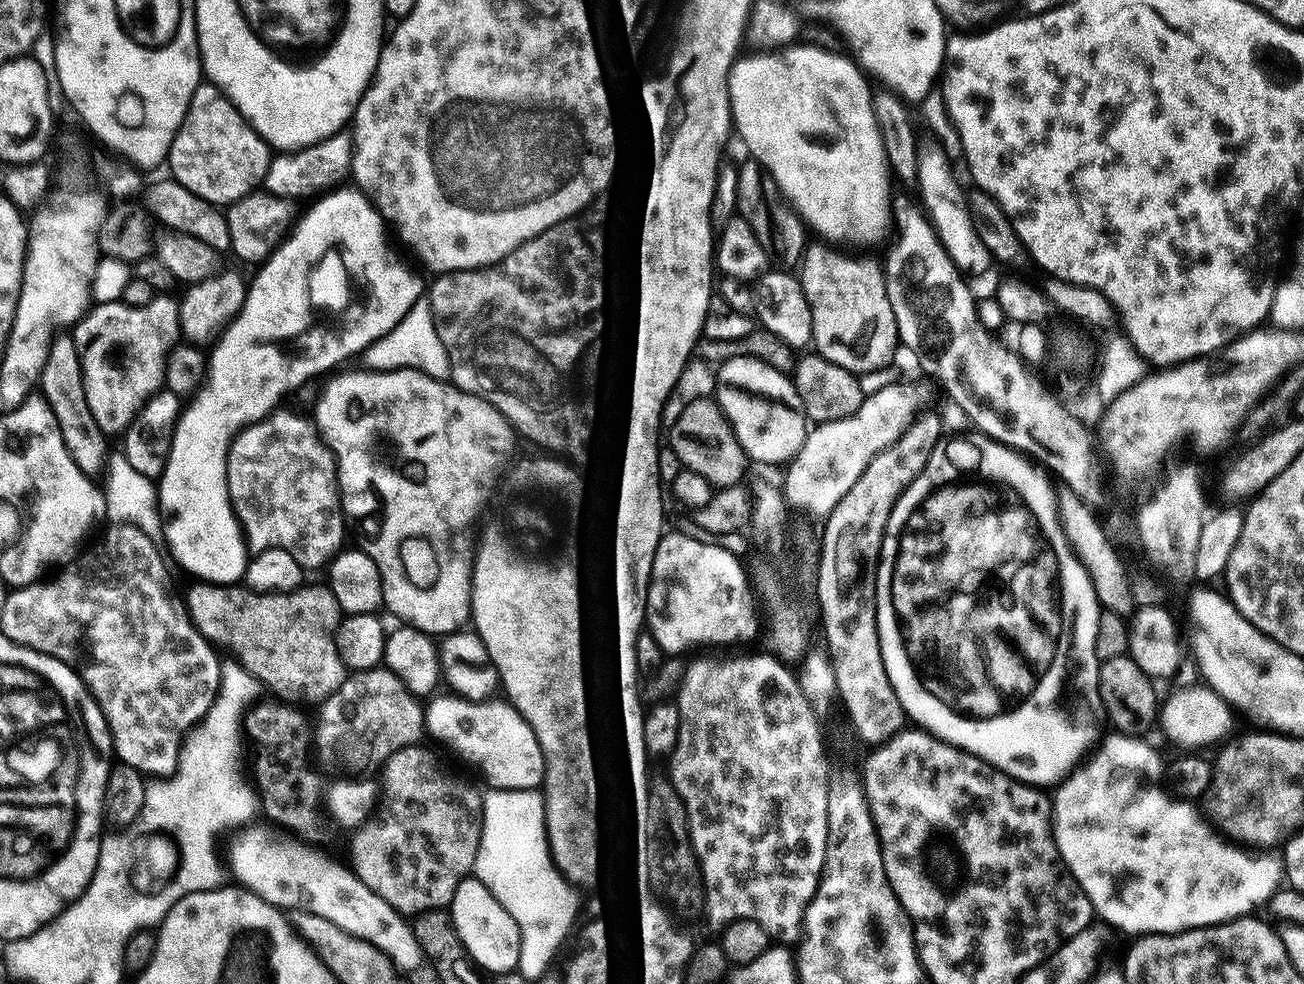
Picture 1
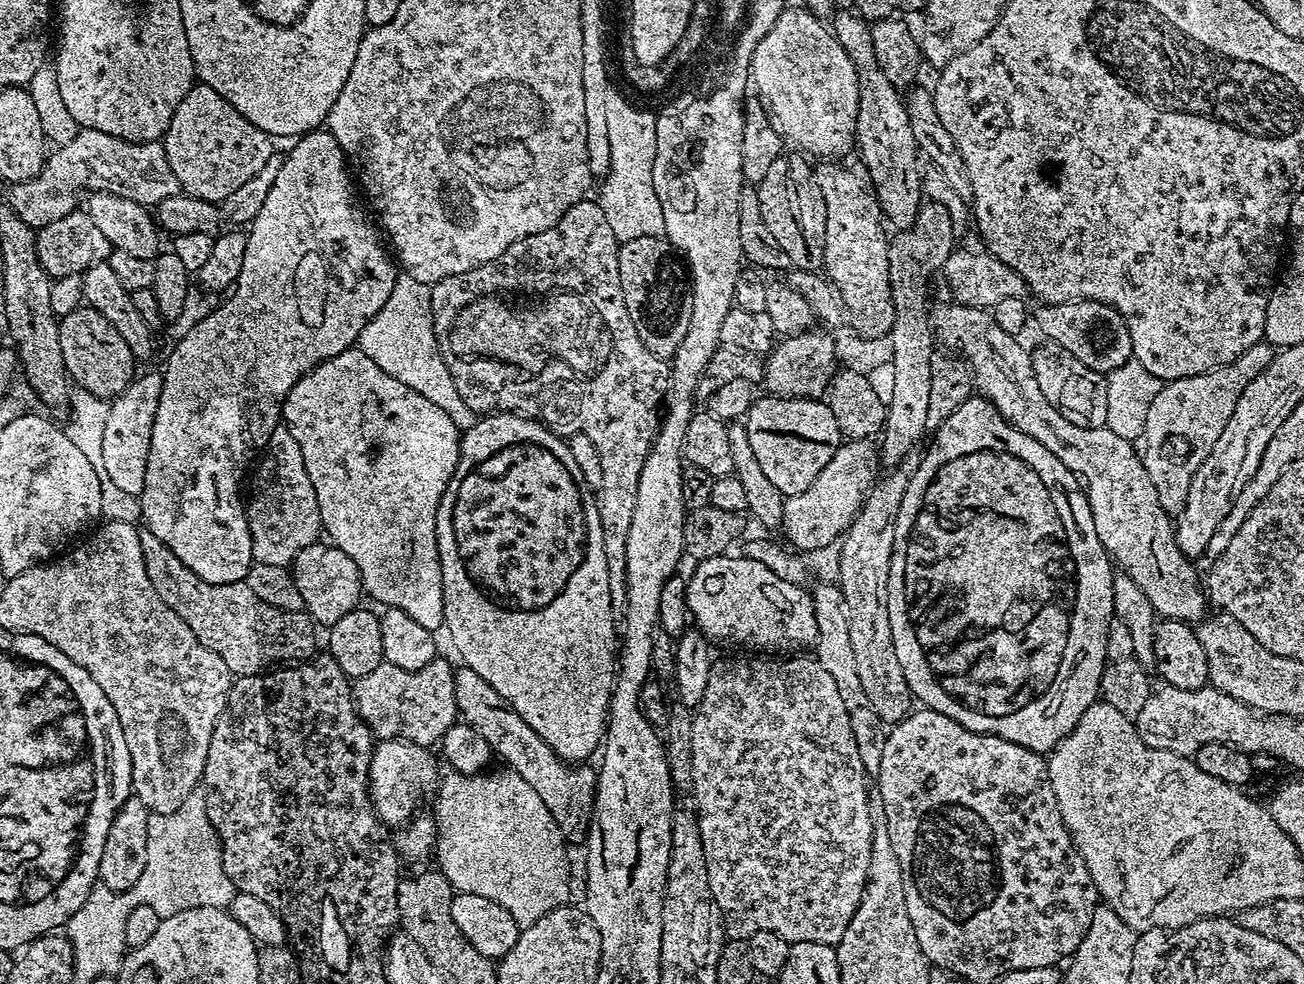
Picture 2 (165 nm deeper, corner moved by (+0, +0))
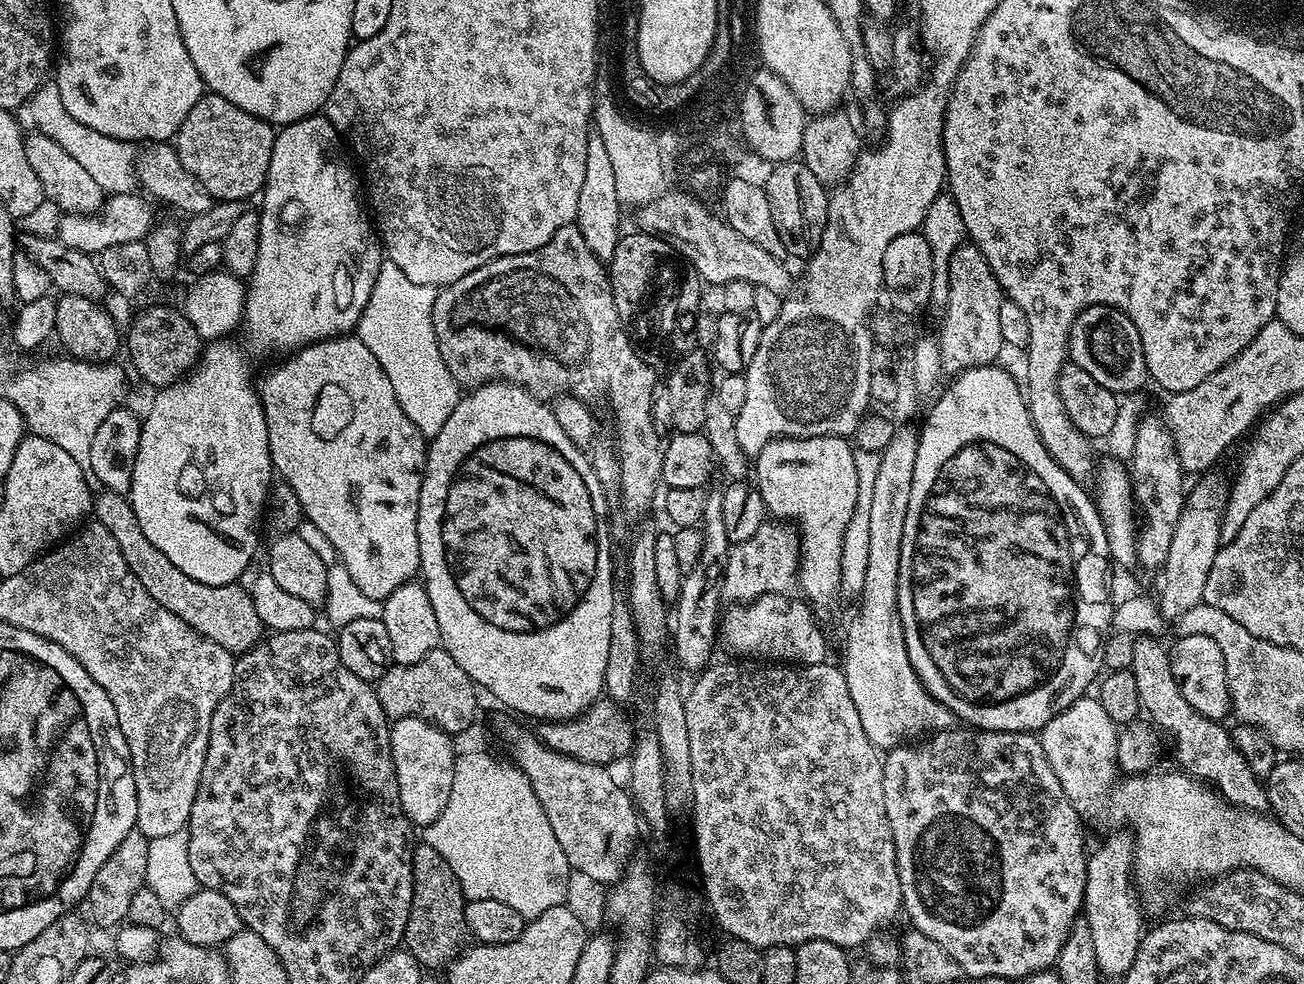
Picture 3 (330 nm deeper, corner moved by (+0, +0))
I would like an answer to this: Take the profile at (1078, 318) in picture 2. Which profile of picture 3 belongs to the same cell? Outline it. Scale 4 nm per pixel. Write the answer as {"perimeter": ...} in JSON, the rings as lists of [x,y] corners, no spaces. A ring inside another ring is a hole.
{"perimeter":[[[1093,304],[1079,313],[1068,335],[1069,359],[1099,385],[1117,394],[1132,394],[1148,382],[1141,335],[1128,315],[1108,305]]]}

